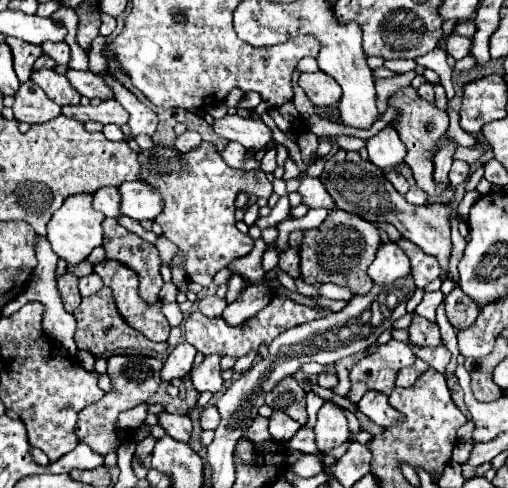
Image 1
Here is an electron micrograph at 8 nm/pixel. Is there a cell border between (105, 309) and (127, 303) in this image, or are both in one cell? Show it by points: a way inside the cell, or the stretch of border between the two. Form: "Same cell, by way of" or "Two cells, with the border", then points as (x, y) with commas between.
Two cells, with the border (103, 286), (112, 290), (116, 307), (120, 315), (125, 319), (125, 322), (128, 322), (134, 329), (137, 329), (137, 332), (143, 333), (148, 337)

